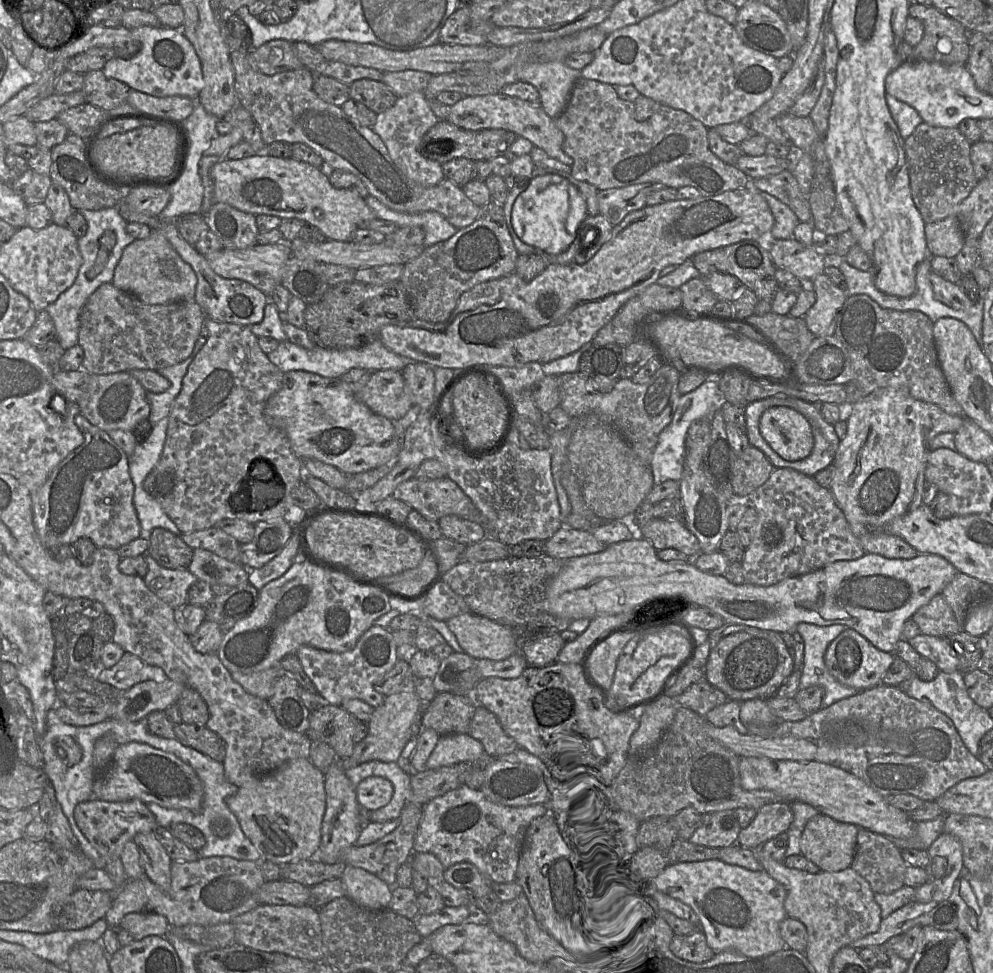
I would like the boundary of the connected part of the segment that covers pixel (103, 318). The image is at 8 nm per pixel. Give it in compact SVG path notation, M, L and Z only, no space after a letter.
M111 282L98 287L86 300L79 315L78 344L83 348L82 369L89 374L105 375L132 370L155 370L179 364L192 353L206 315L193 301L146 304L134 295L116 288Z

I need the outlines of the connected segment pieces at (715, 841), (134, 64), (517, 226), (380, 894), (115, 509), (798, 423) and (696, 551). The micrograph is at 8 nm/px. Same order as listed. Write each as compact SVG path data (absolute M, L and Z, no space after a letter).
M722 810L701 815L701 824L689 839L691 843L711 848L737 844L741 826L735 810Z
M142 26L130 30L141 44L138 54L130 60L120 57L110 59L104 65L103 73L125 83L131 89L154 97L183 96L197 99L204 87L202 66L193 45L181 29Z
M554 174L531 180L512 208L512 226L518 238L549 255L558 255L569 248L586 217L587 203L581 192L567 179Z
M347 865L341 880L346 889L346 896L355 903L372 910L389 908L392 898L391 886L374 874Z
M78 414L74 421L84 436L83 444L54 468L42 486L30 489L36 532L46 549L89 538L97 547L118 550L141 536L141 525L134 506L135 486L129 471L129 457L107 432L91 424L83 415Z
M784 406L768 408L760 418L759 430L769 446L786 461L803 460L813 450L811 425L794 409Z
M654 519L642 527L642 535L657 551L676 549L690 559L694 559L701 553L697 538L682 522Z

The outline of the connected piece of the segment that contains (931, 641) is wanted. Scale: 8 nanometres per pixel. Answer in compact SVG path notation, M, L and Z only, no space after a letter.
M919 634L908 642L921 657L931 660L939 671L952 673L959 670L959 661L946 638Z

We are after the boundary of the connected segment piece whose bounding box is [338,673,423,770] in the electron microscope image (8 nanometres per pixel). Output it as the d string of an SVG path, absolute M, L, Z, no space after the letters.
M410 673L397 690L385 697L384 703L375 708L369 721L369 732L358 744L355 744L353 753L349 758L338 759L342 761L344 770L356 767L362 763L378 760L382 762L397 762L406 744L419 735L423 729L421 717L423 702L415 692L417 677Z

